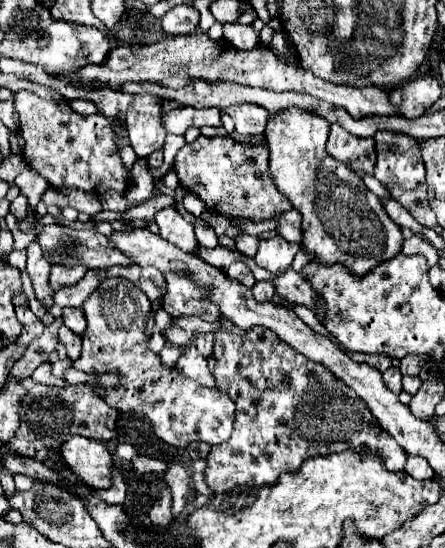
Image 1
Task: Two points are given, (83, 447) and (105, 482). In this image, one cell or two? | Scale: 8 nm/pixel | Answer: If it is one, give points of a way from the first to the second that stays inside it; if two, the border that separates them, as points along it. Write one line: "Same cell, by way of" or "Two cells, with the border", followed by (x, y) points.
Same cell, by way of (103, 483)

